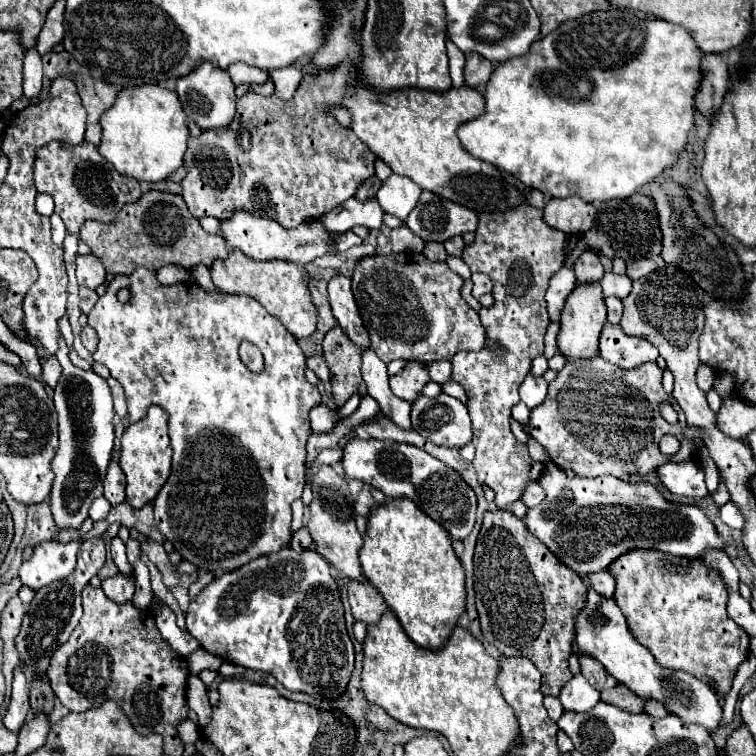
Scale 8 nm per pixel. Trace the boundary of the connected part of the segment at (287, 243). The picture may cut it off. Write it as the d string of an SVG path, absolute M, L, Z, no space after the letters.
M242 210L236 212L228 222L222 222L222 234L228 242L228 248L238 248L252 260L286 260L300 266L312 262L318 256L338 254L338 252L346 252L352 246L360 246L360 238L354 232L344 232L330 238L330 234L324 230L320 220L308 220L302 222L298 228L288 230L274 220L260 218Z

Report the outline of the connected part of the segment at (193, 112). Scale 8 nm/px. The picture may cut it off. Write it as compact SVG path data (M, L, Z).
M204 62L204 66L198 66L190 74L180 76L176 80L176 94L182 102L186 116L192 122L196 122L196 126L200 130L228 126L228 122L232 122L232 118L234 118L234 112L236 112L234 82L228 78L226 70L216 70L214 66L208 66L208 62Z

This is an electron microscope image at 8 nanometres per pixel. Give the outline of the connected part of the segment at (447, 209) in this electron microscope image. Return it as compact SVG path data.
M422 192L418 204L406 218L406 226L422 240L444 242L452 236L474 232L478 216L474 210L444 200L432 192Z

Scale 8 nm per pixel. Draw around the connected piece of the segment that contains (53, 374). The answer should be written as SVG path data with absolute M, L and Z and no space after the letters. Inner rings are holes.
M48 358L48 362L42 362L42 380L48 384L48 386L56 386L58 382L58 376L60 376L62 368L58 364L56 358Z

